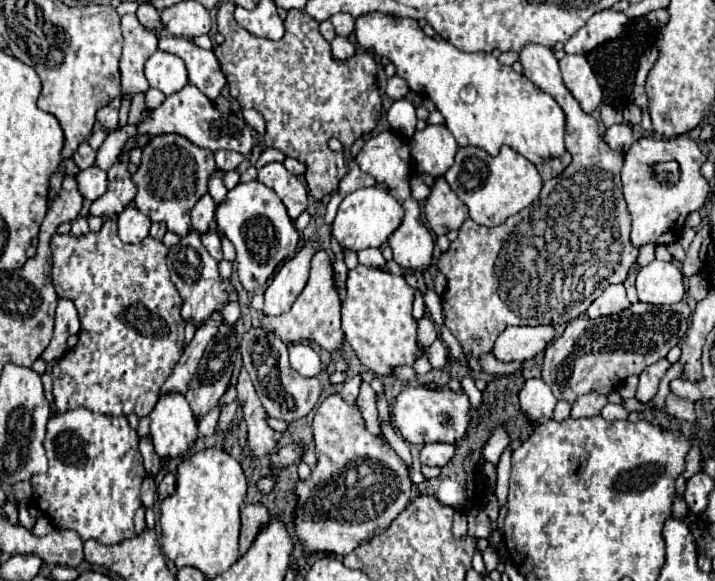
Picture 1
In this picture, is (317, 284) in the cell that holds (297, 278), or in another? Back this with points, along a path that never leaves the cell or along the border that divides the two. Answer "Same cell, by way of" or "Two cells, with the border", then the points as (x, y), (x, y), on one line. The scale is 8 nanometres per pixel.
Two cells, with the border (261, 315), (280, 316), (287, 313), (293, 307), (294, 301), (307, 285), (313, 256), (316, 256), (317, 252), (324, 251)

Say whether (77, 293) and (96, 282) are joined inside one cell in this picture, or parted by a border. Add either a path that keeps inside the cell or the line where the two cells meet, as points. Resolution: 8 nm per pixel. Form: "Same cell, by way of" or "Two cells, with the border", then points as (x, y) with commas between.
Same cell, by way of (86, 262), (93, 262)

